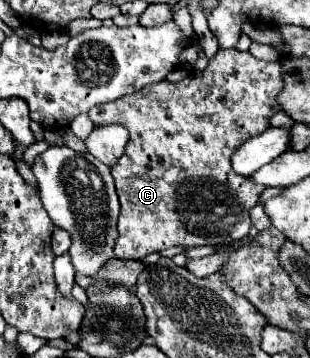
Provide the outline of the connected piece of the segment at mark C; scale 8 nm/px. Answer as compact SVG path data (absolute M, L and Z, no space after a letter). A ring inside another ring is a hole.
M219 50L215 54L215 58L209 60L209 66L203 72L197 72L201 76L187 76L177 84L171 82L157 82L157 84L149 84L145 86L145 90L139 90L137 94L129 94L125 98L117 98L117 102L107 102L105 106L95 106L93 110L89 110L89 118L93 120L95 126L103 126L107 122L119 122L129 130L129 142L127 142L127 150L125 154L119 158L119 162L111 168L115 186L117 186L117 196L121 202L121 212L119 212L119 222L117 222L117 230L119 230L119 238L117 238L117 246L115 246L115 256L123 258L123 260L141 260L151 252L161 252L169 246L183 246L183 248L197 248L197 246L225 246L233 240L241 240L249 234L253 222L249 216L249 210L257 204L261 190L257 190L257 186L253 186L253 182L249 182L249 178L241 178L239 174L233 174L231 168L231 154L237 146L241 146L245 140L269 130L269 120L273 114L281 112L281 106L277 102L277 96L283 90L283 74L281 74L281 64L279 62L265 62L259 60L255 56L251 56L249 52L239 52L239 50Z

